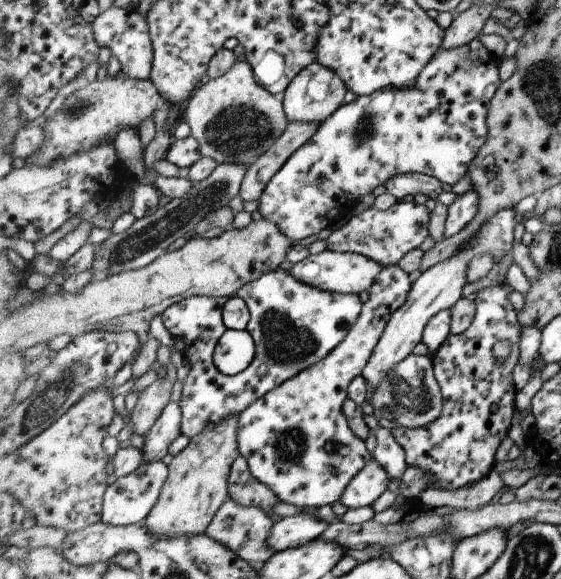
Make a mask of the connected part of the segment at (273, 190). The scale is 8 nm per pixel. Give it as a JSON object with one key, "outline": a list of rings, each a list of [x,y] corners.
{"outline":[[[474,39],[468,46],[458,47],[454,50],[444,50],[443,47],[438,51],[435,58],[431,63],[420,73],[416,86],[404,90],[396,90],[389,88],[388,90],[379,90],[375,94],[360,96],[355,101],[340,107],[339,111],[336,111],[331,118],[326,119],[320,124],[320,128],[316,131],[316,134],[306,143],[303,147],[300,147],[288,162],[274,175],[272,181],[268,185],[264,195],[260,199],[260,215],[268,220],[271,220],[290,240],[302,241],[306,237],[312,237],[312,235],[318,235],[320,231],[324,231],[325,228],[329,228],[336,210],[340,206],[354,207],[355,203],[363,195],[369,195],[380,185],[385,184],[393,179],[395,176],[408,174],[408,173],[420,173],[427,174],[436,177],[443,185],[454,185],[462,180],[468,173],[476,158],[479,155],[480,149],[487,143],[489,135],[489,128],[487,123],[488,115],[490,114],[491,104],[495,99],[496,93],[501,86],[503,86],[503,80],[498,75],[499,62],[490,51],[486,51],[486,47],[480,43],[477,39]]]}

